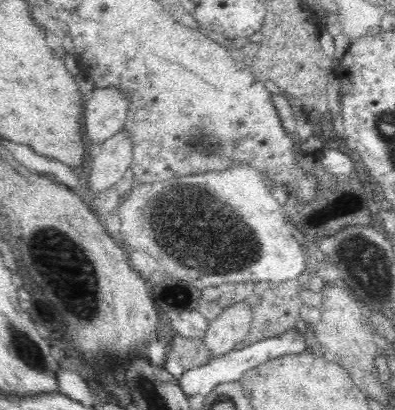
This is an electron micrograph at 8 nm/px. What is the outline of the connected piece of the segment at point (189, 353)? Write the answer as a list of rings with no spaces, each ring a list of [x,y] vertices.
[[[175,334],[165,355],[163,368],[175,378],[183,376],[188,370],[206,365],[211,360],[209,350],[202,338],[188,338]]]

